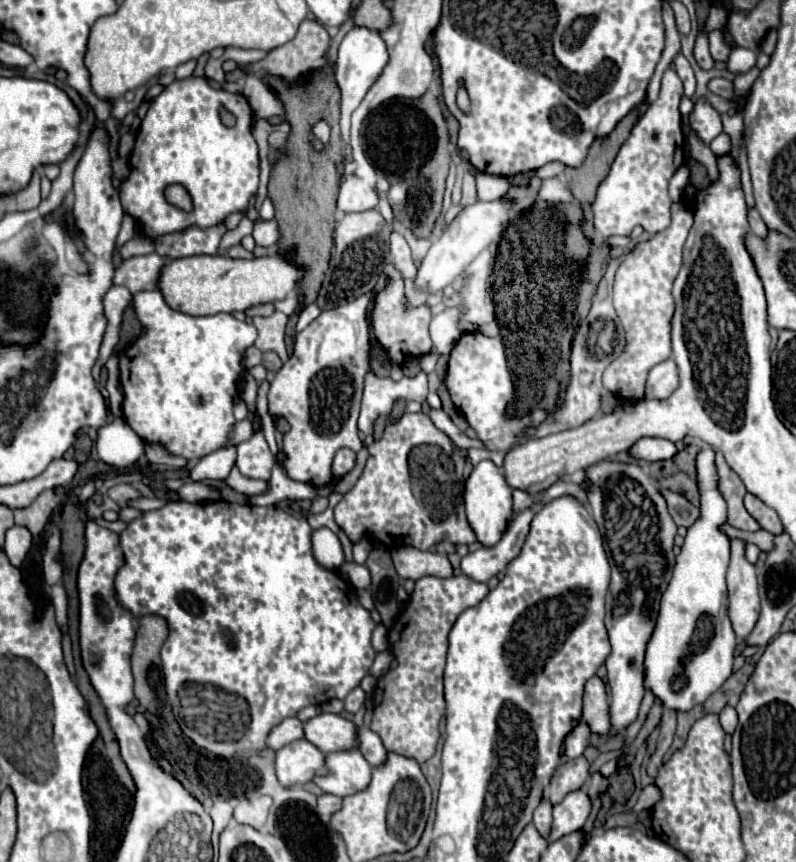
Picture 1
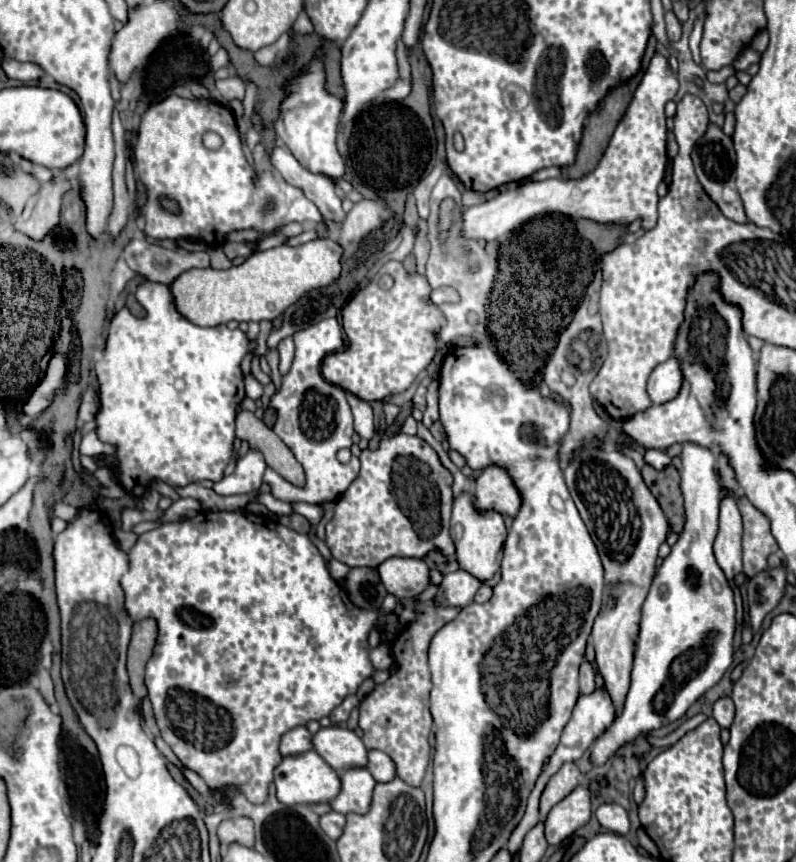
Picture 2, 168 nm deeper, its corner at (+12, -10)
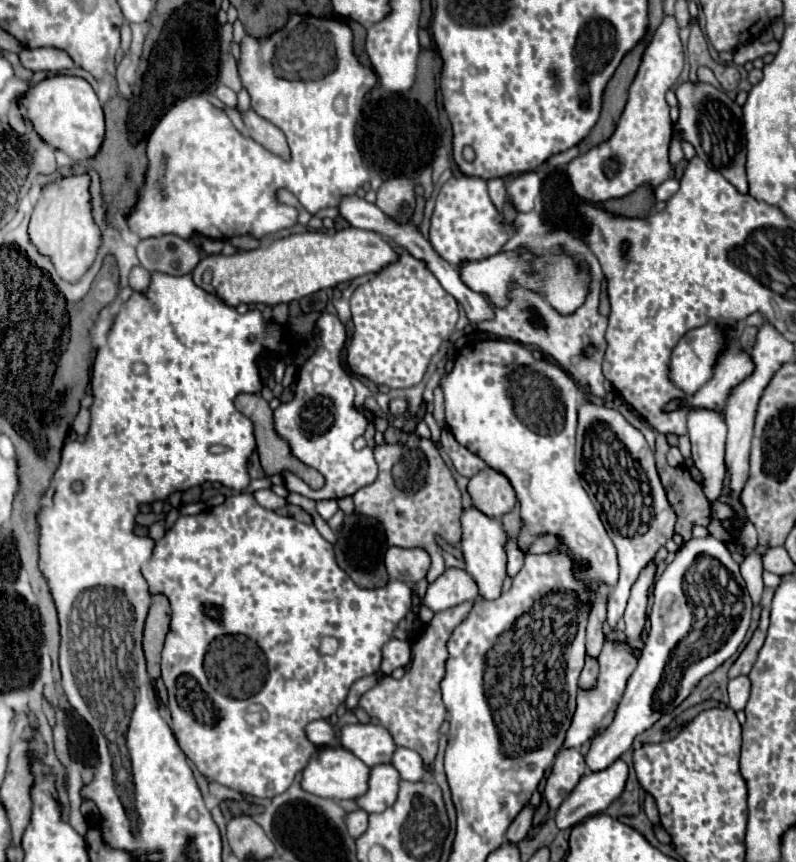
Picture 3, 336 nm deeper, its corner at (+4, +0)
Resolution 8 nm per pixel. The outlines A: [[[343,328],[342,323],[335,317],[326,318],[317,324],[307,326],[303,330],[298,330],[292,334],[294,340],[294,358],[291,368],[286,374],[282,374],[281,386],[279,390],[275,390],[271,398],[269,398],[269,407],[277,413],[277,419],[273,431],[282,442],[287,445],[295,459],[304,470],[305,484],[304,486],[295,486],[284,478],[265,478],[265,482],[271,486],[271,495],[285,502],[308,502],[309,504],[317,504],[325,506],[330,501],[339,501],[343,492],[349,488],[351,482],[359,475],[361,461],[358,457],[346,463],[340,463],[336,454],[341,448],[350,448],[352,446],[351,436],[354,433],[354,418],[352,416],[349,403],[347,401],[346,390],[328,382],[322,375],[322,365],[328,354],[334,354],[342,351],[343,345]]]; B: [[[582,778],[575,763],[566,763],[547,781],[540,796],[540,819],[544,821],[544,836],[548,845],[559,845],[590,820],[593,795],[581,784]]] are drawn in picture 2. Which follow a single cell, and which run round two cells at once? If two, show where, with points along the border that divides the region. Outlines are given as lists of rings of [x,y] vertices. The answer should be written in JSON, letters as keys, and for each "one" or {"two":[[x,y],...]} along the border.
{"A":"one","B":{"two":[[581,784],[577,785],[563,797],[547,813],[543,820]]}}

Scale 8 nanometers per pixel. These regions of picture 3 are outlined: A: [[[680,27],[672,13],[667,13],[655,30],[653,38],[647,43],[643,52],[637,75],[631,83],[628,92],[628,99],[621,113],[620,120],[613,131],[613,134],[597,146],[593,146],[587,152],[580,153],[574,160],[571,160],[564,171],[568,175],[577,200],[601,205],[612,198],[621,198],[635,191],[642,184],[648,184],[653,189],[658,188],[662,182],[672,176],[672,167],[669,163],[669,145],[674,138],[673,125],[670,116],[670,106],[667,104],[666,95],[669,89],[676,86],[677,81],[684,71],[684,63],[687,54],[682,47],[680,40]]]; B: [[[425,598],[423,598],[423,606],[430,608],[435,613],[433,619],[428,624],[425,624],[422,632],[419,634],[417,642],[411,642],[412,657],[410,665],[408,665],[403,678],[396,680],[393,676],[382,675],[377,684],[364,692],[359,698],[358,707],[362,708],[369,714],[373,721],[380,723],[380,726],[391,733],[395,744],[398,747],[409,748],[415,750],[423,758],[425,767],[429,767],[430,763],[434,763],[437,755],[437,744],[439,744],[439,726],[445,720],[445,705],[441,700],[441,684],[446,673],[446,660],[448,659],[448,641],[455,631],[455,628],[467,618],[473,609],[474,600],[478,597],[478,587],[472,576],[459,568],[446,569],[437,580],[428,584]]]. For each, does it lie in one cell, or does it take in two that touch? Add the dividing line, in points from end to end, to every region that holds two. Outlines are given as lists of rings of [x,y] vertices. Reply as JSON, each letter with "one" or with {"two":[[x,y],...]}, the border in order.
{"A":"one","B":{"two":[[473,601],[465,600],[435,613]]}}

